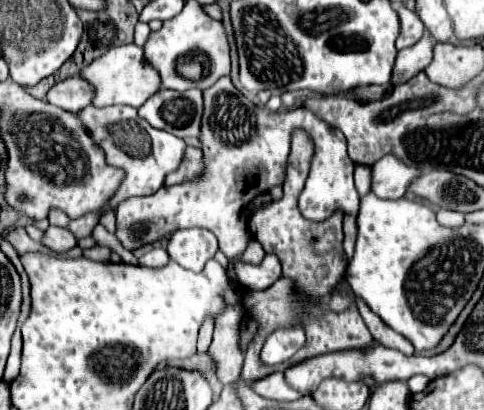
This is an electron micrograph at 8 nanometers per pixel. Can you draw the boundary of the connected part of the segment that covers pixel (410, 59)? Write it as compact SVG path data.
M425 33L419 43L397 53L397 61L393 69L393 85L405 83L413 75L423 71L429 65L431 57L433 57L433 39L429 33Z

